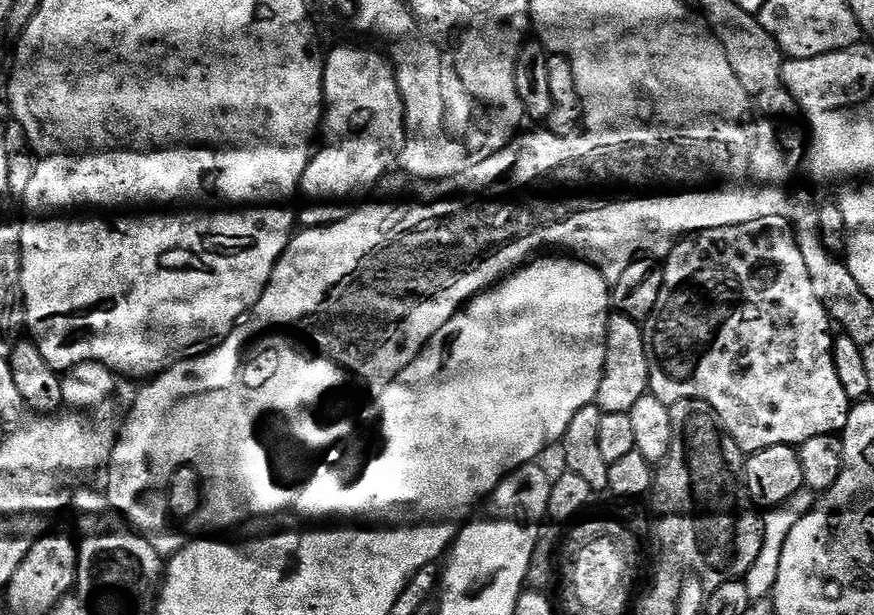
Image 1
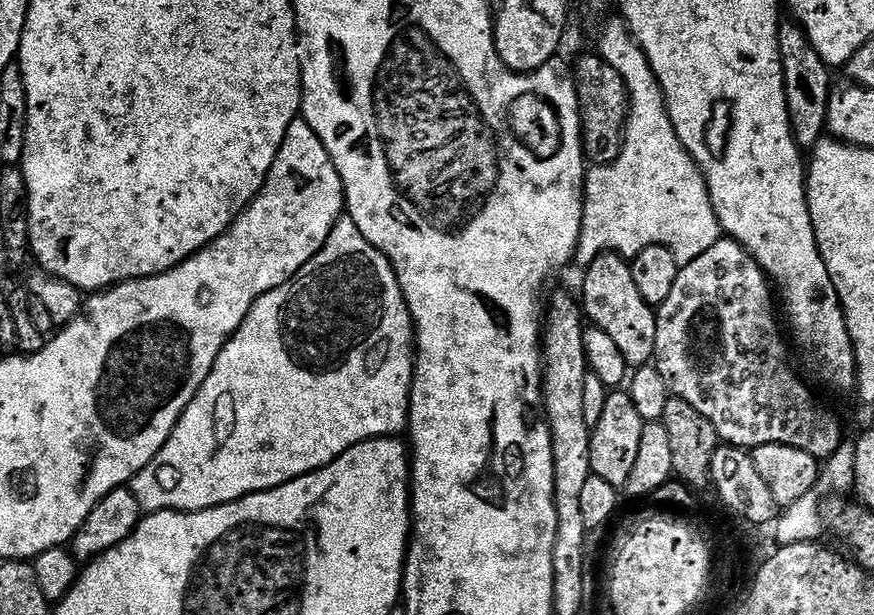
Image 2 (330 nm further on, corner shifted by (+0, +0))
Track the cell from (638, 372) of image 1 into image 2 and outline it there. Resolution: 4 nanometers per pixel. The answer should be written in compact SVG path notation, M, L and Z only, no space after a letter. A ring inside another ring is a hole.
M603 252L583 272L583 315L590 321L591 327L602 330L602 334L614 341L618 354L622 354L633 369L645 367L656 354L656 312L653 305L642 298L634 282L631 263L615 252Z

